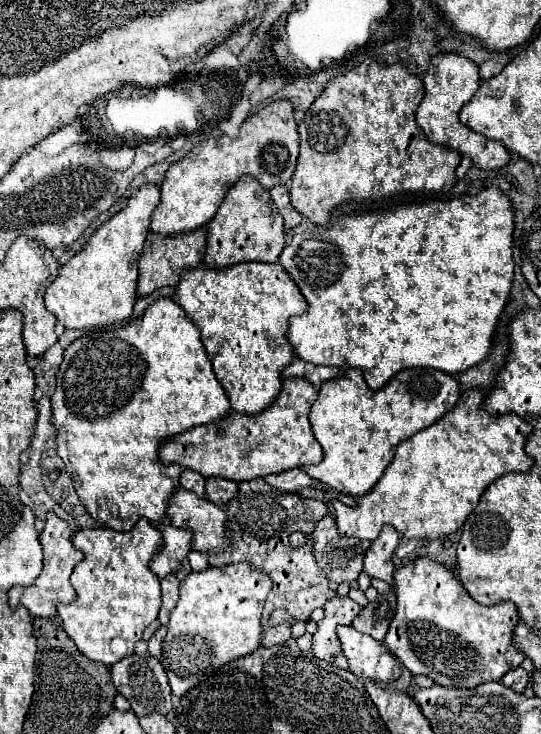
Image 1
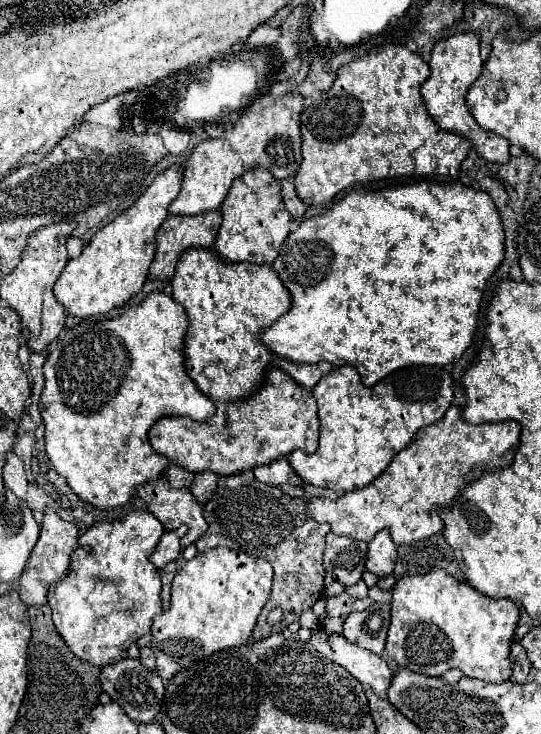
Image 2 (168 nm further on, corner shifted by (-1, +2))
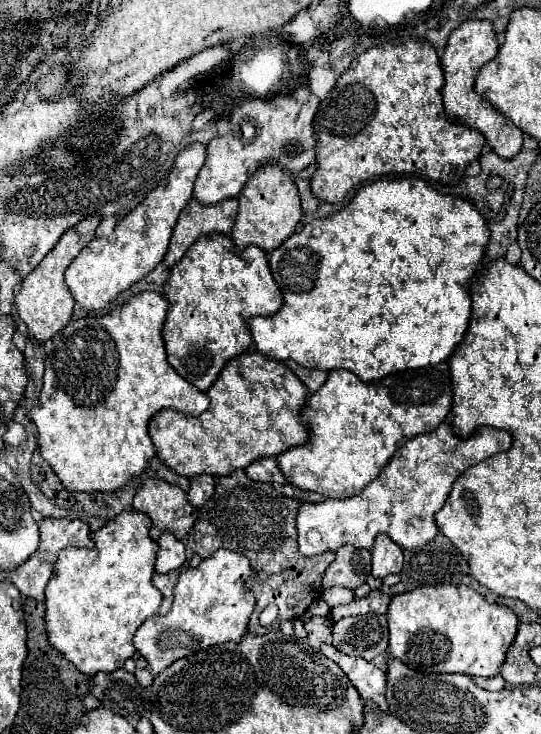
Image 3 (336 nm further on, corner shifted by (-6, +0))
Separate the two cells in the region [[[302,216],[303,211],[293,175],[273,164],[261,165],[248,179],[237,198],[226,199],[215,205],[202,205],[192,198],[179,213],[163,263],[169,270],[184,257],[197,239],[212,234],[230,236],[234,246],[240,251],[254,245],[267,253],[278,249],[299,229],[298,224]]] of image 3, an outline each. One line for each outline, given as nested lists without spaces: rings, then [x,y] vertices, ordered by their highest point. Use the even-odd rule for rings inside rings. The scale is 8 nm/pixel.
[[[273,164],[258,167],[238,196],[238,211],[229,236],[240,251],[254,245],[265,253],[278,249],[299,229],[303,211],[293,175]]]
[[[192,198],[179,213],[170,244],[164,257],[168,270],[173,267],[189,247],[204,235],[229,236],[236,220],[238,198],[226,199],[215,205],[202,205]]]

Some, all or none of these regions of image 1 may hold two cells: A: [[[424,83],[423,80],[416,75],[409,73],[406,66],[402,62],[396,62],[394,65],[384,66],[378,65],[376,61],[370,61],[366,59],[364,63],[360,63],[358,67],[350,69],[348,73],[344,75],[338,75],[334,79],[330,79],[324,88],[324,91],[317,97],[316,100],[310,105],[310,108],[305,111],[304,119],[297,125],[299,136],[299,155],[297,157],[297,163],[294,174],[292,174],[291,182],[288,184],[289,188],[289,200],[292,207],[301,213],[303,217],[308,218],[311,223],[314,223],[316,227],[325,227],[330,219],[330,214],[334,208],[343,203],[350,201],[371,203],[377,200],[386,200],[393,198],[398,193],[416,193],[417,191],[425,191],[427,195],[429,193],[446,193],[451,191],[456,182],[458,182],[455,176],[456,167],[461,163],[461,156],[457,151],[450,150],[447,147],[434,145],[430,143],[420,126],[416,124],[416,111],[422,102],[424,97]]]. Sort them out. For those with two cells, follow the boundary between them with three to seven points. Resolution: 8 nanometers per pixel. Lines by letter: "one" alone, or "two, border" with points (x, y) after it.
A: one

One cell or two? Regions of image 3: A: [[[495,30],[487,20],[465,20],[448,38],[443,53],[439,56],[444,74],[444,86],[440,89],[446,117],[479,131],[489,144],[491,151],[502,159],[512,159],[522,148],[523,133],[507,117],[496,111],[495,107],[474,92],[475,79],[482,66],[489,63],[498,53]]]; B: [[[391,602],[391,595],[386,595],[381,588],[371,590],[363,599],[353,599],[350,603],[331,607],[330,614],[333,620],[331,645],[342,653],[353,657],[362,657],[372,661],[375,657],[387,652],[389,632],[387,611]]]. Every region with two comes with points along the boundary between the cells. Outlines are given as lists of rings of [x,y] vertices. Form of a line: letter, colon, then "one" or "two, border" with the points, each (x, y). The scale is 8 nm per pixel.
A: one
B: two, border (386, 614), (346, 615), (333, 622)

